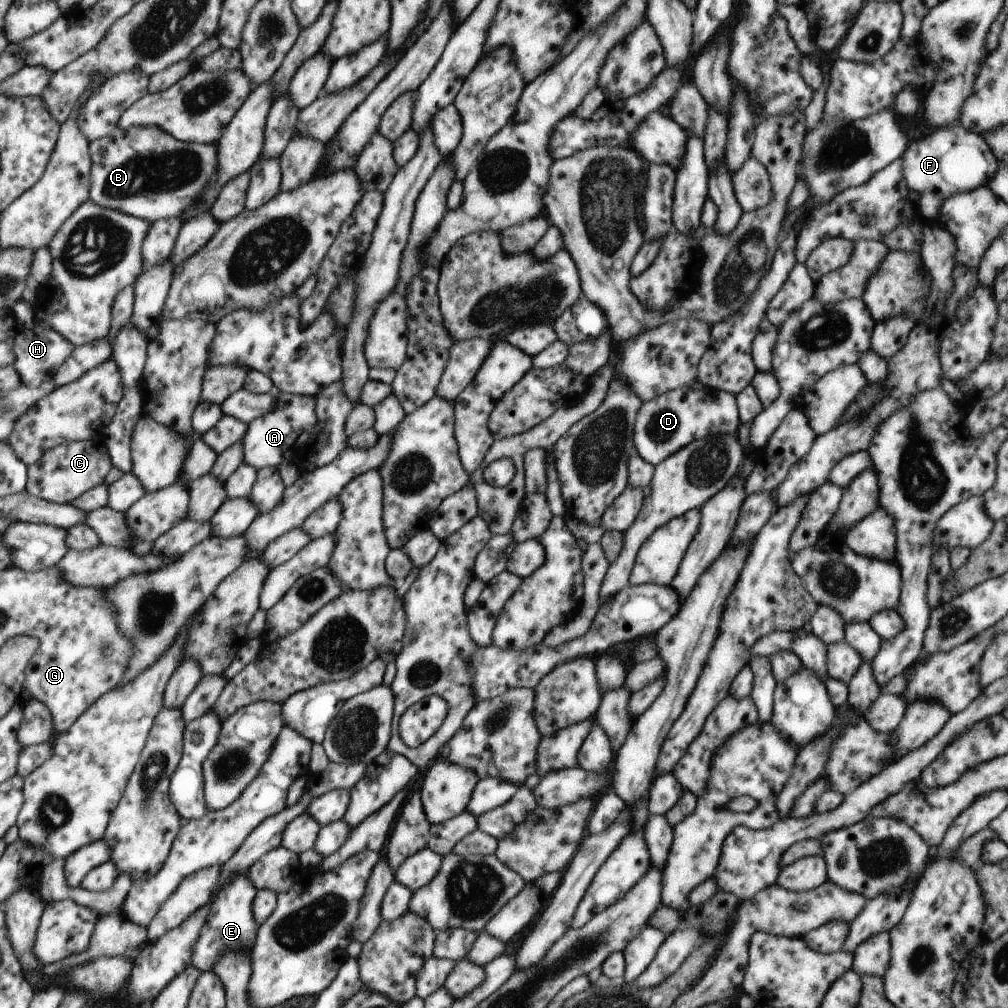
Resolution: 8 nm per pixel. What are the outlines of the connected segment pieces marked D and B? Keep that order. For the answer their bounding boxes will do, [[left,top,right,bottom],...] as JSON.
[[634,382,740,467],[88,127,219,224]]

